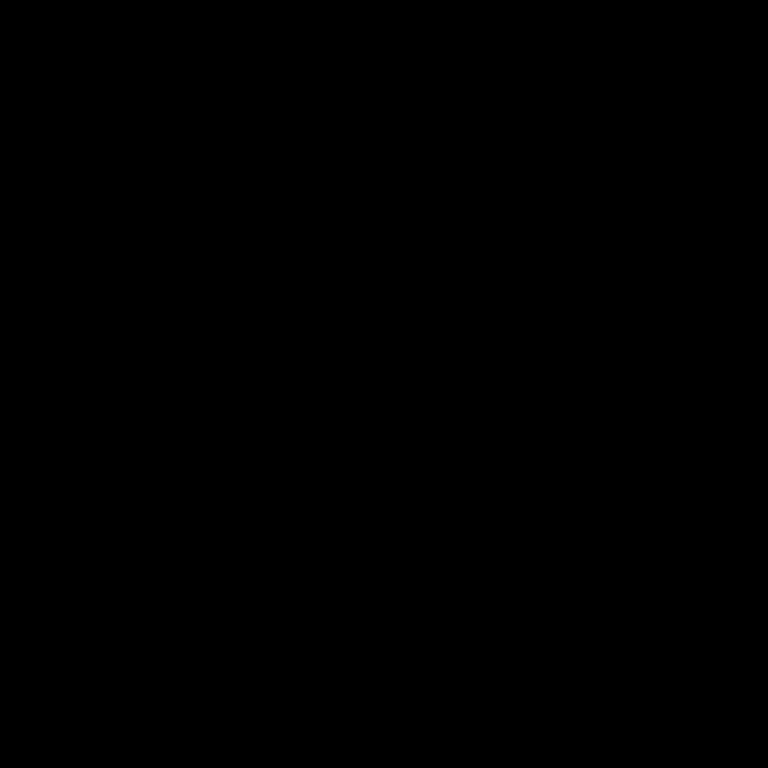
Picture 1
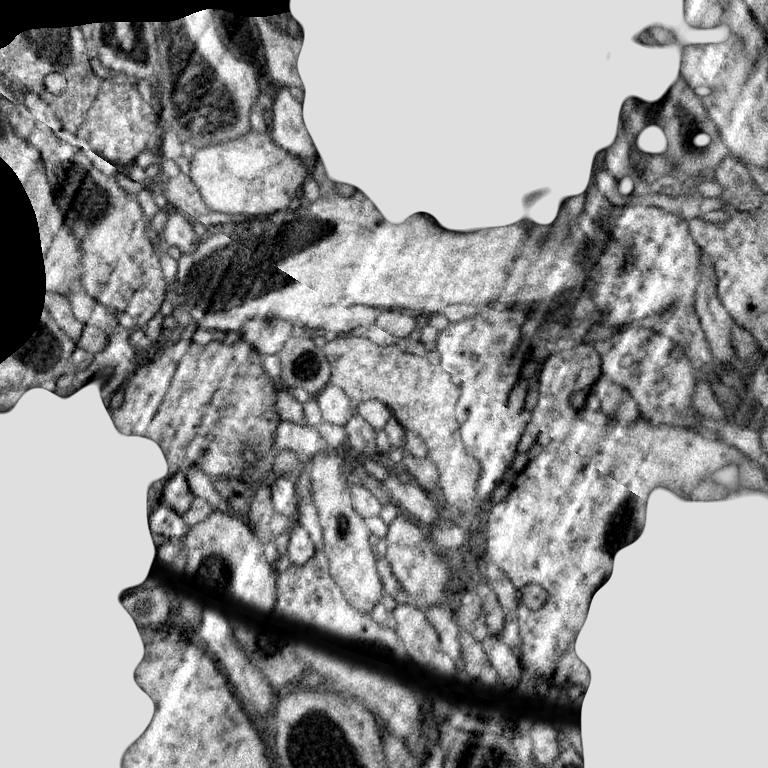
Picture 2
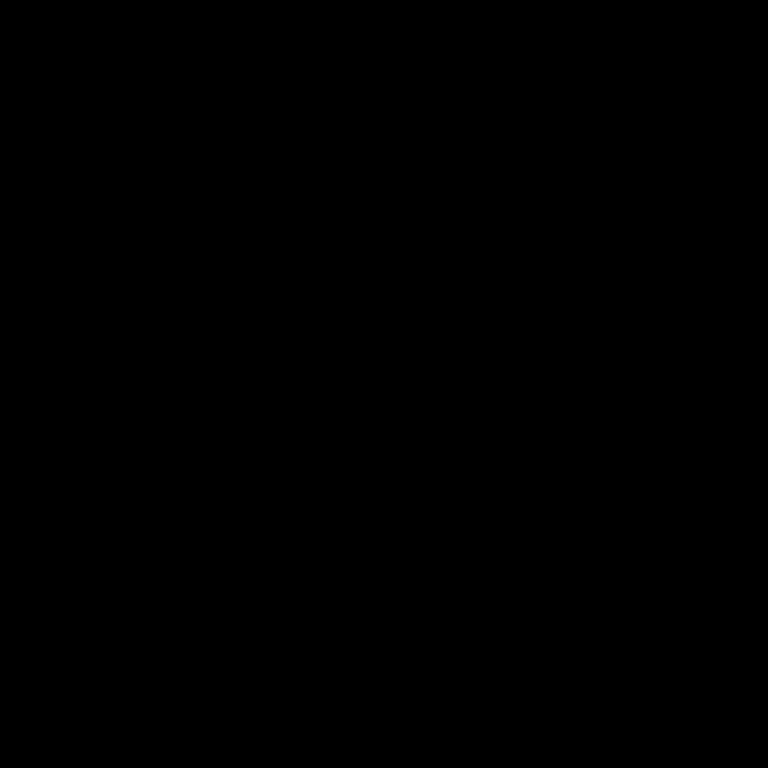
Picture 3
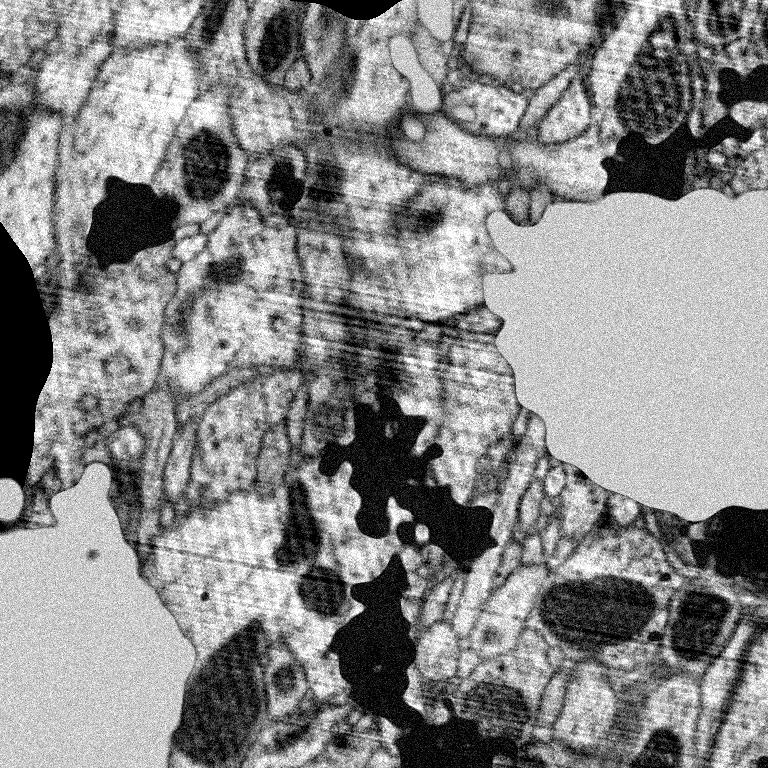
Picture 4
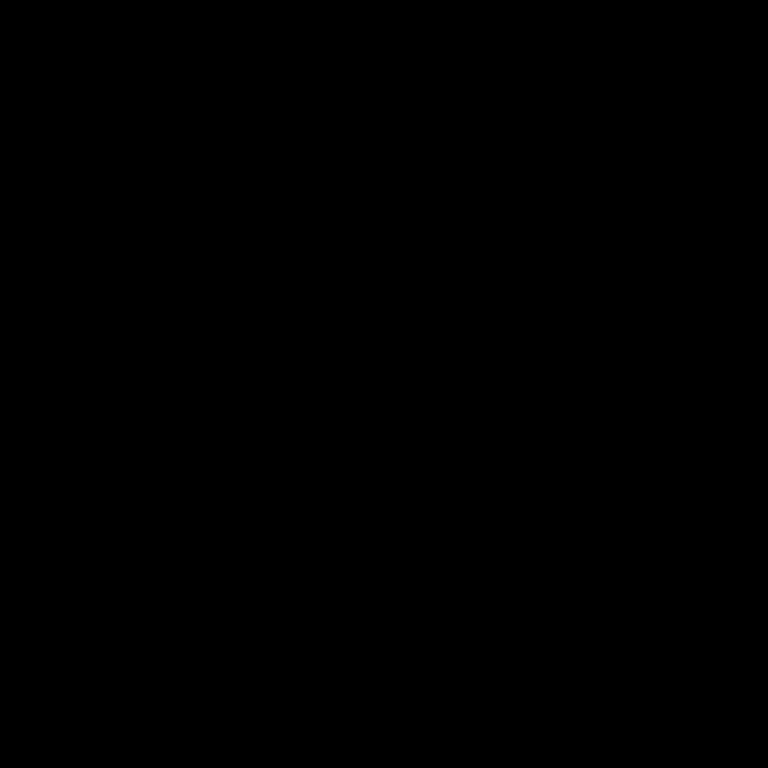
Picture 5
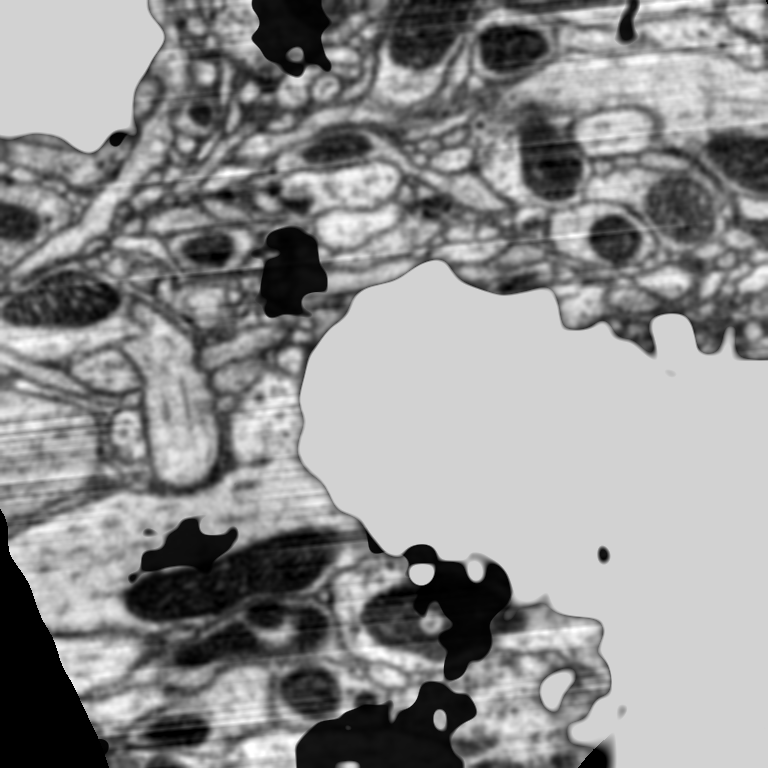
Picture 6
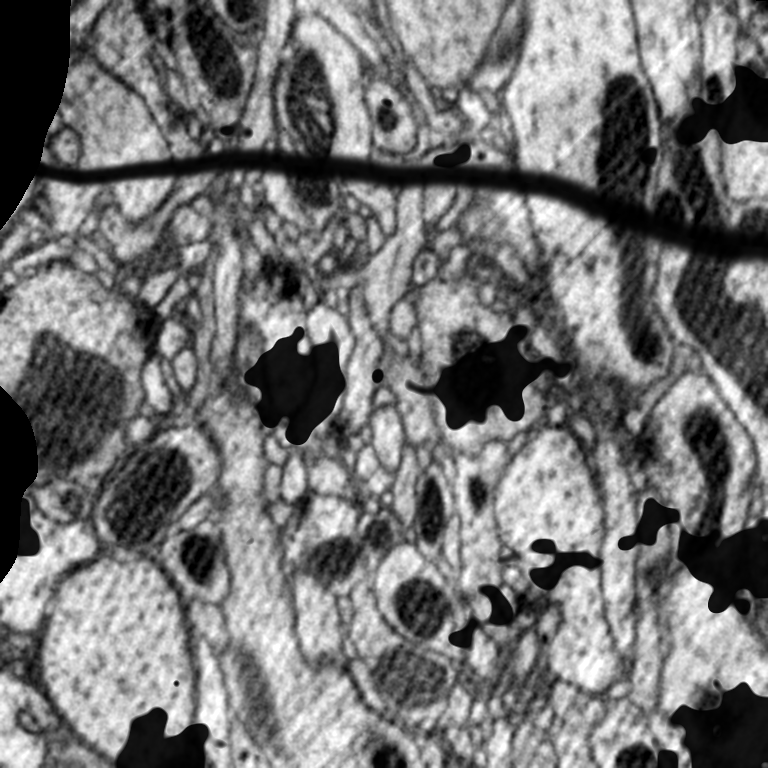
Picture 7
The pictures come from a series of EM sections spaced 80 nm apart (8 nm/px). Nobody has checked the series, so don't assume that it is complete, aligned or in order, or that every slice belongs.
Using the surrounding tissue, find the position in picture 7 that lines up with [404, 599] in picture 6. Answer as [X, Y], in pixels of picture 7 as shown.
[704, 267]

